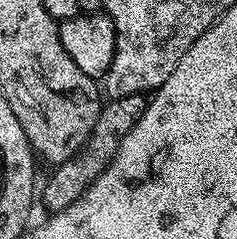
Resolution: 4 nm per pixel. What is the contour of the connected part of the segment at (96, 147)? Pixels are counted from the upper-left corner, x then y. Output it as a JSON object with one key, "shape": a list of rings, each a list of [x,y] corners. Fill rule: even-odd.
{"shape":[[[138,92],[129,94],[125,98],[108,99],[100,107],[97,122],[93,122],[93,130],[78,154],[65,162],[54,165],[50,169],[51,177],[44,184],[42,181],[41,204],[43,200],[48,213],[60,212],[65,210],[65,206],[73,206],[73,202],[77,202],[77,198],[81,198],[85,194],[85,190],[89,190],[89,186],[93,186],[93,182],[97,182],[100,174],[113,162],[117,150],[121,150],[121,142],[125,138],[125,134],[129,134],[129,130],[133,130],[133,126],[137,126],[141,114],[147,108],[147,102],[148,97],[144,93]]]}

